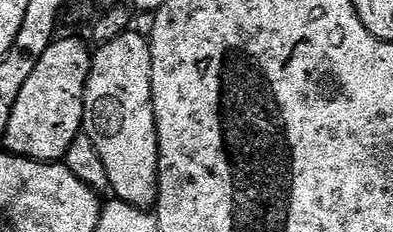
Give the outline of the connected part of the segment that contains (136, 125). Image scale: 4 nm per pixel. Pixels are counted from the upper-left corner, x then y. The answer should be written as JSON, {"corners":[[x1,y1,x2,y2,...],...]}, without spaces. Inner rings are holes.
{"corners":[[128,31,94,50,89,79,83,88,82,132,93,139,93,147,105,163,110,192,120,201,150,210,159,194,159,136,151,102,148,38]]}

